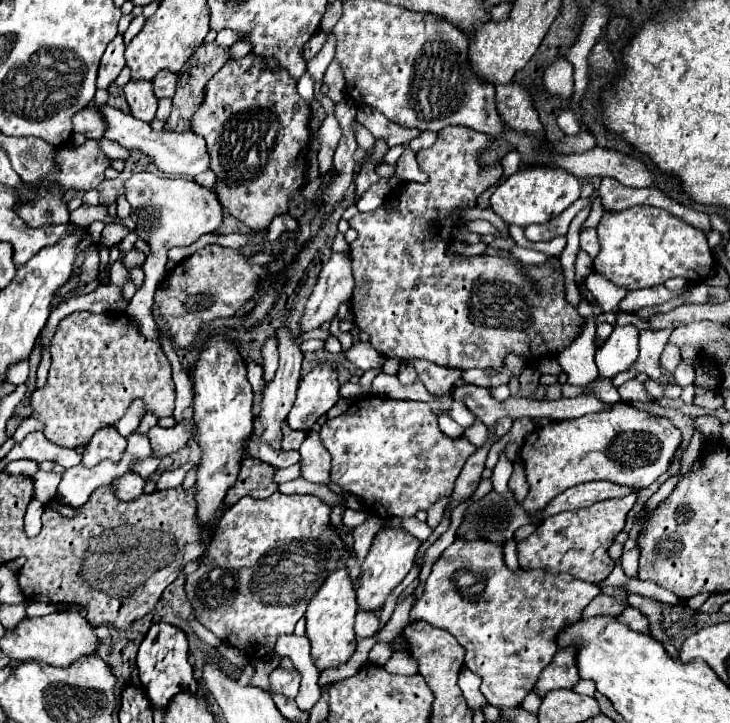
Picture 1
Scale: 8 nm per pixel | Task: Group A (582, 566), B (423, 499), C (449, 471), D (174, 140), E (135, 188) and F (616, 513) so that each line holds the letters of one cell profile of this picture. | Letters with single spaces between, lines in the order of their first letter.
A F
B C
D
E

